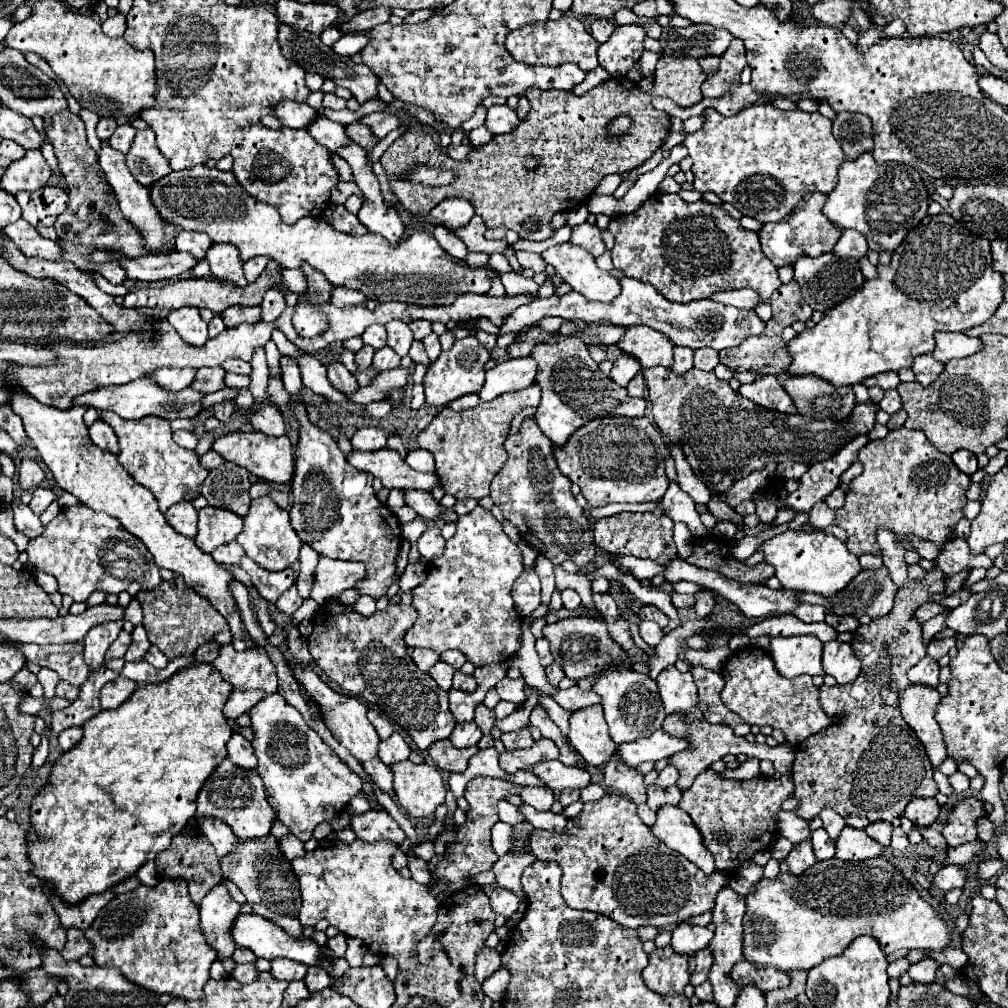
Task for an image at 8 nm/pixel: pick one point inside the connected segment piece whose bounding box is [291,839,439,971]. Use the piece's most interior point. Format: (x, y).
(354, 887)

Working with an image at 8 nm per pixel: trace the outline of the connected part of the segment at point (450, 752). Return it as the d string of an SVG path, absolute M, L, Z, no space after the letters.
M449 739L437 741L429 747L429 755L435 761L435 765L441 771L447 773L463 773L463 765L467 765L467 761L479 751L479 747L467 747L467 749L457 749L451 745Z

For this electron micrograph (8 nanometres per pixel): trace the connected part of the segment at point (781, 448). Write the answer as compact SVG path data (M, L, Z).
M651 367L651 369L643 369L641 373L647 383L647 395L651 401L655 425L663 431L663 435L671 443L675 441L683 449L693 471L703 471L703 477L713 483L719 483L725 475L733 479L743 479L749 473L763 469L763 465L769 461L777 461L777 463L799 461L799 463L811 463L811 465L825 461L833 457L841 447L845 447L845 443L853 441L859 435L867 435L875 425L877 409L873 407L873 403L857 403L853 413L843 421L833 421L833 419L817 421L799 413L785 415L785 413L759 407L751 403L749 399L741 397L737 391L733 391L727 381L719 381L713 373L695 369L695 367L683 375L675 375L671 369L665 369L665 367Z

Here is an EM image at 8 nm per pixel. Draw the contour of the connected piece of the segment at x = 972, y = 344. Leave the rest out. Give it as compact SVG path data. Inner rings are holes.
M937 333L935 337L937 347L933 351L933 357L937 361L951 361L955 357L969 357L977 351L981 351L983 343L977 337L967 337L965 333Z

